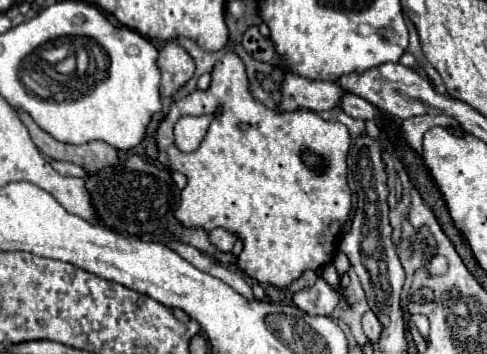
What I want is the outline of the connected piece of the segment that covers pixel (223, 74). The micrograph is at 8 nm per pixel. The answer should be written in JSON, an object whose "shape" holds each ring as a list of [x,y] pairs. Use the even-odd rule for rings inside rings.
{"shape":[[[227,49],[227,53],[215,63],[213,71],[211,71],[211,85],[207,91],[193,91],[191,95],[183,97],[183,99],[175,99],[171,101],[171,107],[169,107],[169,113],[165,115],[165,119],[159,123],[157,127],[157,133],[155,133],[155,139],[157,139],[157,151],[159,151],[159,157],[157,161],[167,167],[169,171],[181,171],[185,177],[187,177],[187,187],[183,189],[181,193],[181,205],[179,209],[175,211],[175,219],[183,225],[183,227],[201,227],[205,231],[211,231],[215,227],[223,227],[225,231],[233,233],[237,239],[243,241],[243,255],[239,257],[237,265],[249,275],[253,277],[255,281],[259,281],[261,285],[275,285],[275,287],[287,287],[291,281],[299,279],[307,269],[319,269],[319,267],[325,267],[329,265],[333,259],[335,259],[335,253],[339,249],[339,239],[343,235],[339,235],[343,231],[343,225],[349,217],[349,211],[351,211],[351,189],[347,185],[347,151],[349,151],[349,143],[351,143],[351,137],[349,137],[349,131],[343,123],[337,123],[337,121],[325,121],[323,117],[319,117],[317,113],[309,111],[309,109],[297,109],[297,111],[273,111],[273,109],[267,109],[263,103],[259,103],[251,91],[249,91],[249,77],[245,73],[245,65],[243,65],[243,59],[233,51],[233,49]],[[185,115],[213,115],[213,121],[207,129],[207,135],[205,139],[201,141],[199,149],[193,151],[193,153],[183,153],[175,147],[173,143],[173,125],[177,123],[179,117],[185,117]],[[305,153],[313,153],[313,155],[319,155],[321,161],[325,161],[325,167],[323,169],[311,169],[305,161],[303,161],[303,155]]]}

